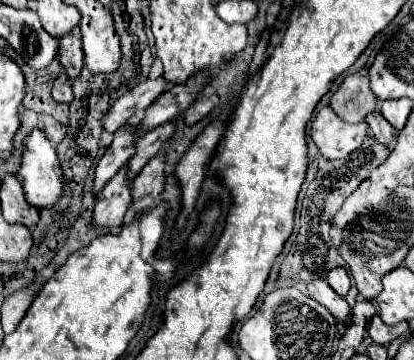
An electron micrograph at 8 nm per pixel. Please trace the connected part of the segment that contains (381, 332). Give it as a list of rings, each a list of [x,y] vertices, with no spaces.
[[[376,314],[376,316],[370,320],[370,324],[368,324],[368,336],[370,336],[370,340],[372,340],[374,344],[388,344],[388,342],[394,340],[392,328],[386,326],[386,324],[378,318],[378,314]]]

